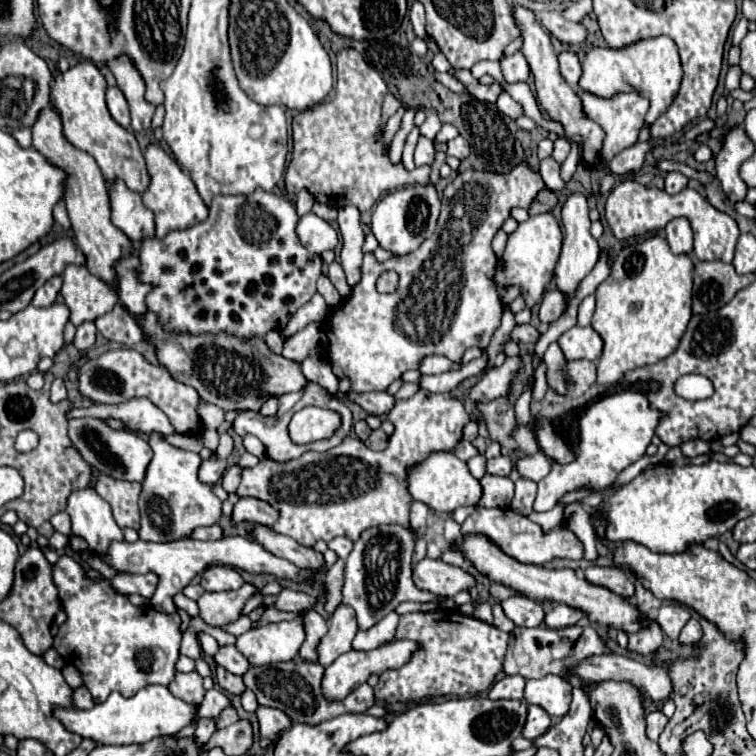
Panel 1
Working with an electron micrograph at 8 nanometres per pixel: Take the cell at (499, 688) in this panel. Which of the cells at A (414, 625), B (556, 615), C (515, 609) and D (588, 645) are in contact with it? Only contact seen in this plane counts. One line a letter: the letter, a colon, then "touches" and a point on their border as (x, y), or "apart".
A: touches (492, 685)
B: apart
C: apart
D: touches (516, 674)

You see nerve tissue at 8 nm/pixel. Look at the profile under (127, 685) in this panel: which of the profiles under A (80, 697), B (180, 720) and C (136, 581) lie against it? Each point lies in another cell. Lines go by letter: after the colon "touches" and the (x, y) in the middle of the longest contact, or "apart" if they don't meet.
A: touches (90, 693)
B: touches (132, 694)
C: touches (116, 589)

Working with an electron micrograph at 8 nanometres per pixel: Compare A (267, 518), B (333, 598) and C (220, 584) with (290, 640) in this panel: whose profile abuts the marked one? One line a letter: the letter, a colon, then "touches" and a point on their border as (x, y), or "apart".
A: apart
B: apart
C: apart

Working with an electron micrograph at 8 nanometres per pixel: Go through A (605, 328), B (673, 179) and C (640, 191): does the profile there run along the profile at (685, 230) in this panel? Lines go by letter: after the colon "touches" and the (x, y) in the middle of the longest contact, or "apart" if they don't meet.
A: touches (671, 251)
B: apart
C: touches (690, 227)

